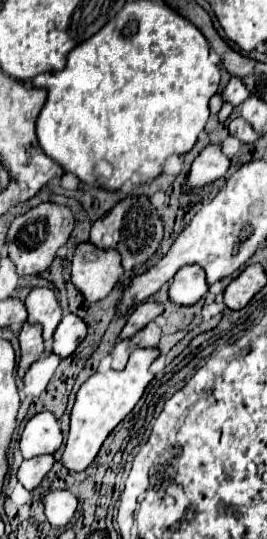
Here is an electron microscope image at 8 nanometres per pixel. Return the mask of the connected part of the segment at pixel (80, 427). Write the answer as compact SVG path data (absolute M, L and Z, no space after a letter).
M159 348L137 350L131 354L125 370L95 372L81 384L81 388L77 392L77 400L71 410L71 430L69 430L65 452L61 458L61 462L67 470L79 472L79 470L85 470L93 462L101 444L109 436L109 432L135 408L135 404L143 396L147 384L153 380L153 372L149 370L149 366L157 360L157 356L159 356Z

